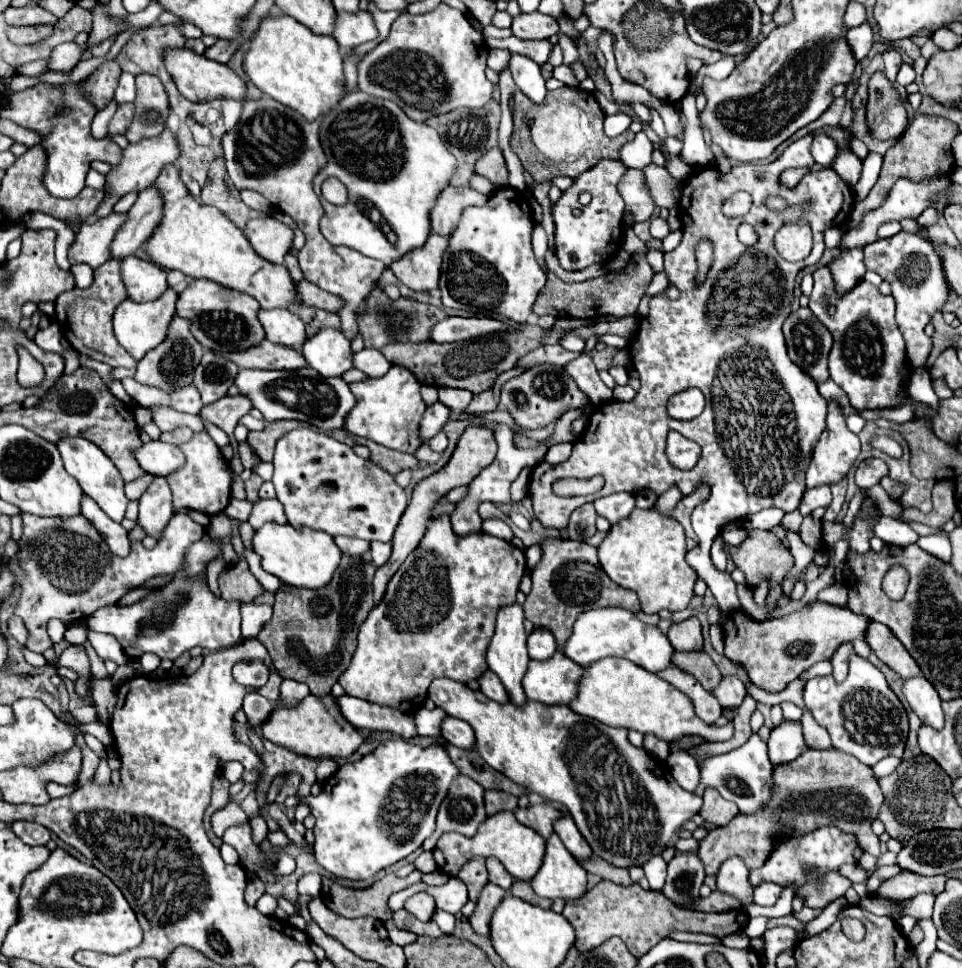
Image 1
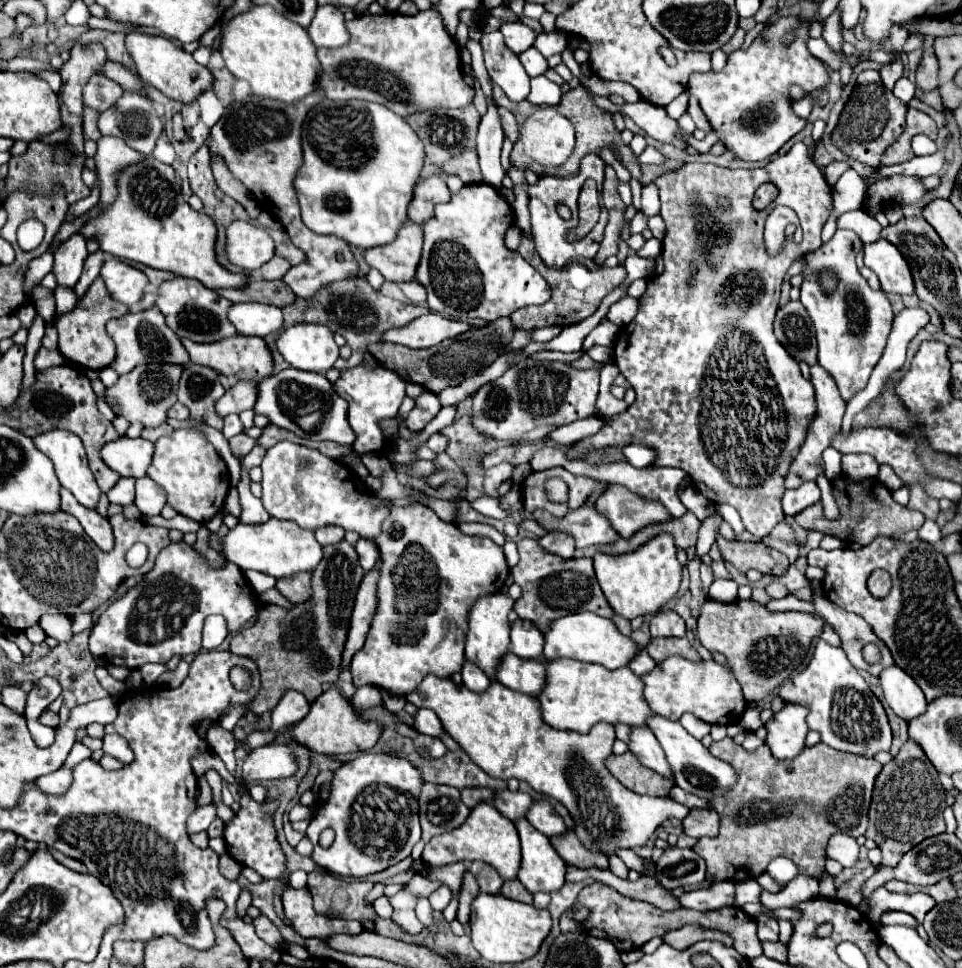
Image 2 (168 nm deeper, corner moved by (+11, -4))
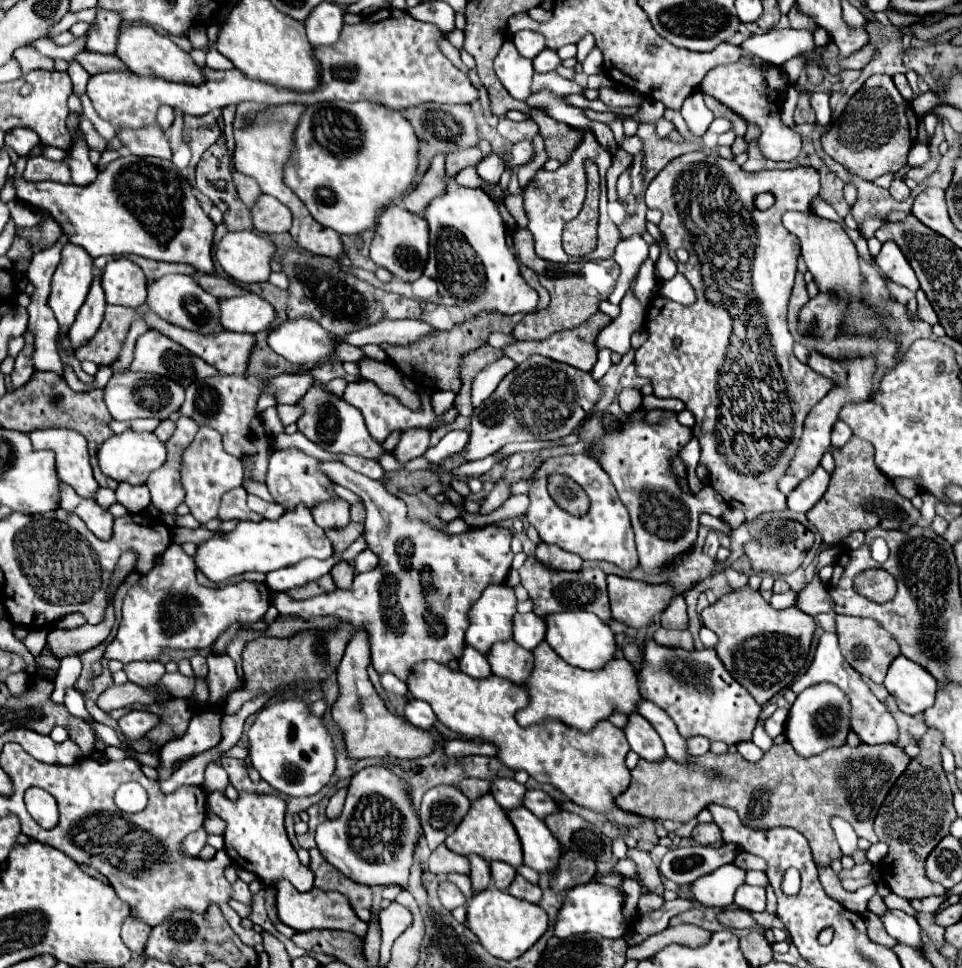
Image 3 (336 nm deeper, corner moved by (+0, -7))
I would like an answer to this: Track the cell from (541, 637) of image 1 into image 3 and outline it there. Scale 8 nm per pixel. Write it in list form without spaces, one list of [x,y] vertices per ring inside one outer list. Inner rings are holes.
[[[515,613],[513,639],[531,651],[535,645],[539,645],[539,641],[545,639],[545,621],[535,613]]]

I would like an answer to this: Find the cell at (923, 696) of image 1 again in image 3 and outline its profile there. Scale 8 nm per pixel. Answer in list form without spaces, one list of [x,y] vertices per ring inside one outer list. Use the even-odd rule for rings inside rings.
[[[897,655],[897,659],[893,659],[883,685],[907,715],[921,713],[935,701],[937,681],[929,671],[923,671],[919,663],[911,663],[905,655]]]

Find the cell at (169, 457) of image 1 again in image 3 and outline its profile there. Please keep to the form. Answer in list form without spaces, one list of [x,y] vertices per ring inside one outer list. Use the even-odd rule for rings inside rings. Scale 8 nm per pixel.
[[[125,429],[123,433],[109,437],[99,447],[97,459],[99,459],[101,471],[107,477],[117,479],[119,483],[125,481],[125,483],[131,483],[131,485],[143,485],[147,481],[149,473],[165,463],[165,443],[161,443],[155,437],[155,433],[137,433],[133,429]]]

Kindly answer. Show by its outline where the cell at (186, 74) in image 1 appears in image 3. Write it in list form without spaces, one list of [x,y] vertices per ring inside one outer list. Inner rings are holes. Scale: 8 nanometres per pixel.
[[[125,25],[119,31],[115,55],[133,73],[139,73],[139,75],[155,75],[155,77],[163,77],[163,79],[175,81],[175,83],[191,83],[191,85],[201,85],[203,83],[201,67],[195,65],[195,61],[191,59],[191,55],[185,53],[183,49],[179,49],[169,37],[159,35],[149,25]]]

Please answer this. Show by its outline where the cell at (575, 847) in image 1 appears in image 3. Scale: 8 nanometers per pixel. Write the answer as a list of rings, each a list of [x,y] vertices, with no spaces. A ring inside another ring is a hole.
[[[527,789],[527,795],[523,795],[523,807],[531,809],[539,819],[543,819],[545,815],[559,809],[555,805],[555,801],[547,793],[543,793],[539,789]]]

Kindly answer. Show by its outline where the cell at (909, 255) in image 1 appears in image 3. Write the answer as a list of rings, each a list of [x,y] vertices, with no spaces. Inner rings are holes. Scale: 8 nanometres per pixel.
[[[893,241],[883,243],[883,249],[875,257],[875,261],[883,269],[885,277],[889,277],[891,281],[895,281],[895,283],[899,283],[911,291],[919,289],[919,281],[915,277],[915,271],[911,269],[905,255],[901,253],[901,249]]]

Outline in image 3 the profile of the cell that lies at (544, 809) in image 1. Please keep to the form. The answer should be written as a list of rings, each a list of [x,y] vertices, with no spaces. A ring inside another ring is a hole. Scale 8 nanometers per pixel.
[[[495,779],[491,781],[491,795],[503,809],[513,809],[523,805],[525,785],[519,785],[513,779]]]

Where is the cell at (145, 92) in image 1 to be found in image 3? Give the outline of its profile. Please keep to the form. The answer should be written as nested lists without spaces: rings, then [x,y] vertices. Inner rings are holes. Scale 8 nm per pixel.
[[[147,125],[141,129],[119,129],[119,139],[127,149],[139,157],[155,155],[161,159],[171,159],[171,147],[159,125]]]

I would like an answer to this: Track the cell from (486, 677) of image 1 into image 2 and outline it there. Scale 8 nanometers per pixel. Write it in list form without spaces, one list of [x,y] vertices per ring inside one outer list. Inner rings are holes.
[[[464,662],[460,674],[462,674],[464,686],[466,686],[468,690],[472,690],[472,692],[486,692],[488,686],[490,686],[488,676],[486,676],[480,668],[476,668],[472,662]]]

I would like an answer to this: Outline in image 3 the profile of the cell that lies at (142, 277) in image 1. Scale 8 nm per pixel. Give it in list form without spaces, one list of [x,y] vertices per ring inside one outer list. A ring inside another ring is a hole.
[[[115,257],[103,267],[101,287],[109,305],[137,309],[147,297],[147,279],[143,271],[125,257]]]

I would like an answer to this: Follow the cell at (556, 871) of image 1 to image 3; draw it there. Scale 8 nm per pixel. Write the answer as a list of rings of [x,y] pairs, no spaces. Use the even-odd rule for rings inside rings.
[[[517,807],[515,811],[505,811],[505,813],[521,839],[525,865],[529,865],[537,873],[551,873],[561,853],[559,853],[559,841],[551,835],[547,825],[539,821],[525,807]]]

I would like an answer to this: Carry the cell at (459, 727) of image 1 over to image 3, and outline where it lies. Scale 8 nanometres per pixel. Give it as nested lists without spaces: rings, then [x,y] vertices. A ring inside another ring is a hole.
[[[407,699],[407,703],[405,703],[405,719],[409,723],[413,723],[415,727],[431,729],[437,717],[433,715],[433,709],[429,707],[429,703],[419,701],[419,699]]]

